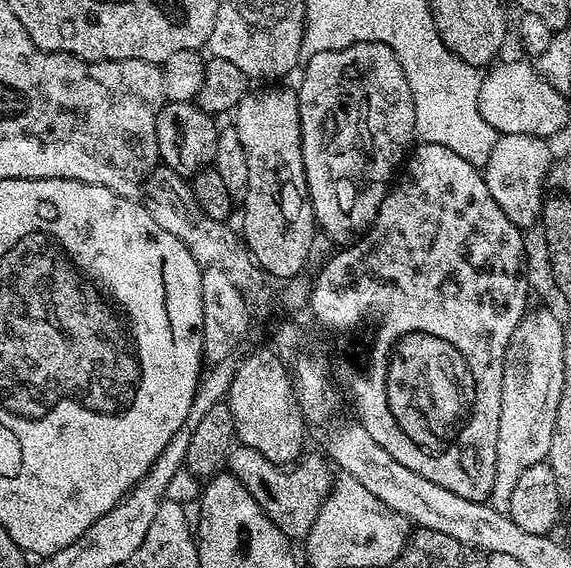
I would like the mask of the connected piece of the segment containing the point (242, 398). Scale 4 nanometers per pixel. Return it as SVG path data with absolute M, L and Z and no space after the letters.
M274 350L251 351L243 359L243 364L235 367L235 376L225 402L233 413L235 438L240 444L249 449L257 449L261 457L269 457L269 461L280 465L291 465L304 454L303 442L307 439L309 424L303 418L299 402L295 396L295 384L288 364L280 359Z

